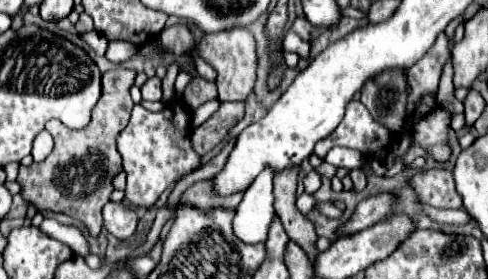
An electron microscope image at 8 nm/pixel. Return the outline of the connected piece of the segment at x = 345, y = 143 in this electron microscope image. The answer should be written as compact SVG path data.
M350 101L346 105L346 115L344 115L342 123L334 129L334 133L328 139L322 139L316 145L316 155L318 157L322 155L322 143L328 145L326 151L330 147L342 145L342 147L358 149L360 153L372 155L374 151L378 151L386 143L390 143L390 139L394 139L390 135L390 131L386 131L386 127L382 127L378 121L374 121L362 103Z

